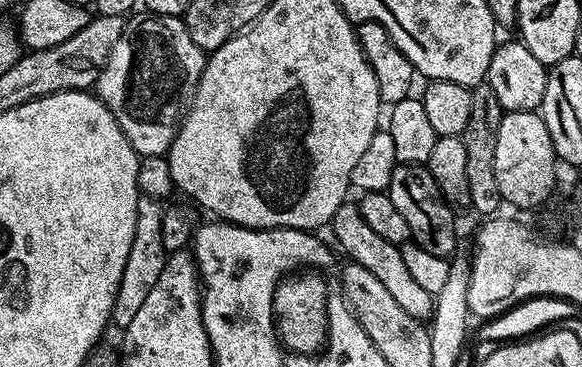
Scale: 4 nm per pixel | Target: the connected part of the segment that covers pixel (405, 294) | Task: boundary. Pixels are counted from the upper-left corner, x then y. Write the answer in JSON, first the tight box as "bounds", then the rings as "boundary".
{"bounds":[332,202,436,322],"boundary":[[[347,202],[340,206],[340,210],[336,210],[332,221],[333,228],[335,238],[342,243],[343,250],[350,255],[347,257],[353,263],[364,266],[364,270],[368,270],[368,274],[373,274],[378,282],[383,283],[388,294],[392,294],[392,298],[396,298],[396,302],[405,312],[421,322],[431,319],[436,307],[435,297],[428,290],[423,290],[413,280],[412,274],[408,274],[408,269],[404,266],[401,247],[388,242],[388,238],[380,238],[380,234],[376,234],[376,230],[372,230],[372,226],[368,226],[368,222],[364,222],[357,203]]]}

